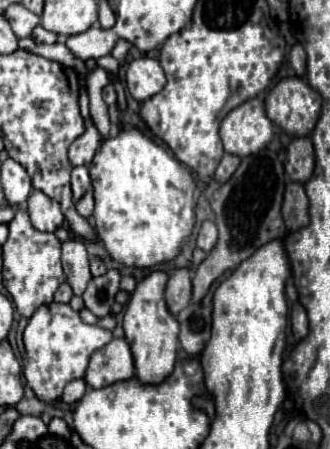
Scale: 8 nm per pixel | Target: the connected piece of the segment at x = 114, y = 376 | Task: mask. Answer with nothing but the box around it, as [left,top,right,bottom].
[86,338,134,388]

